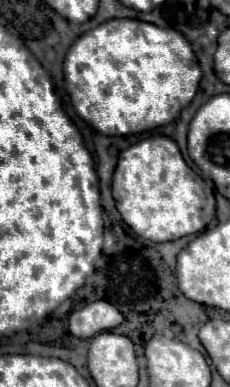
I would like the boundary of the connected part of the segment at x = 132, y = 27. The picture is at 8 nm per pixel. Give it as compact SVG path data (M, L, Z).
M108 20L82 34L68 50L64 60L64 80L74 110L100 134L124 136L154 130L172 122L188 106L202 78L190 42L174 28L160 28L142 20Z

